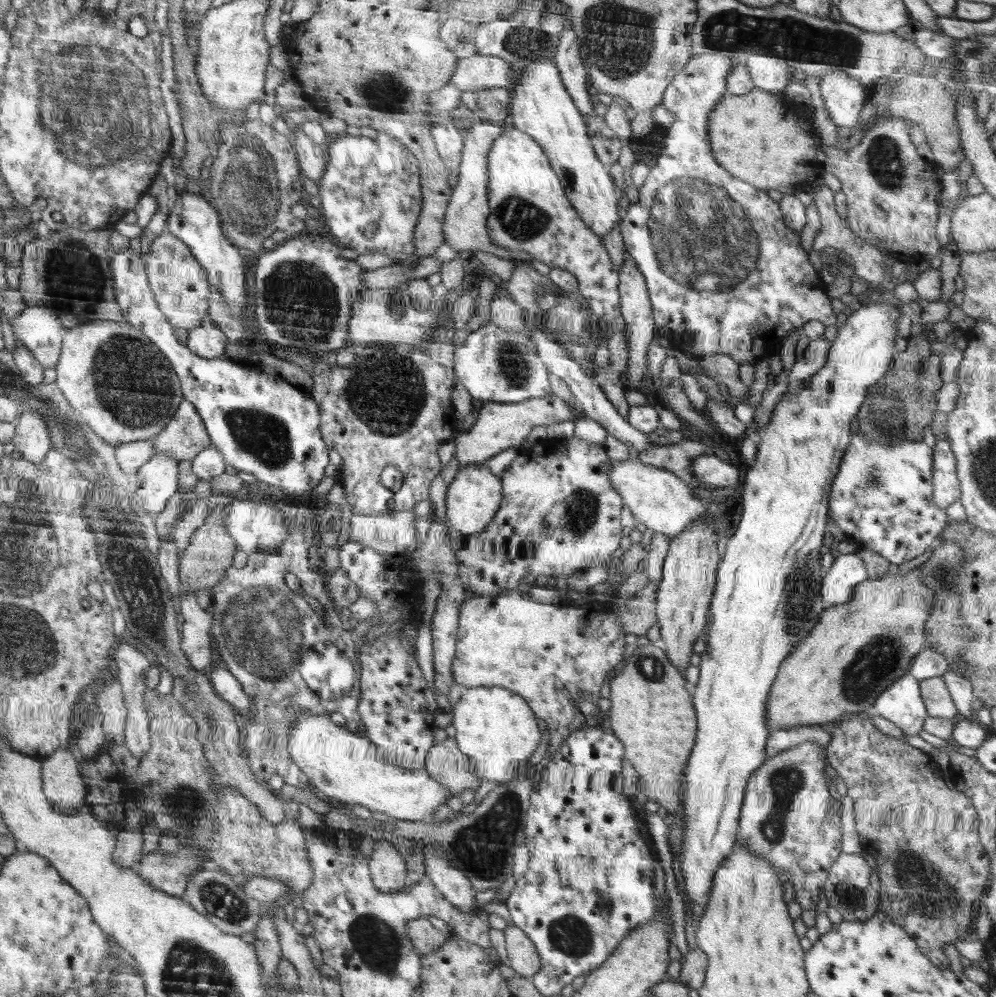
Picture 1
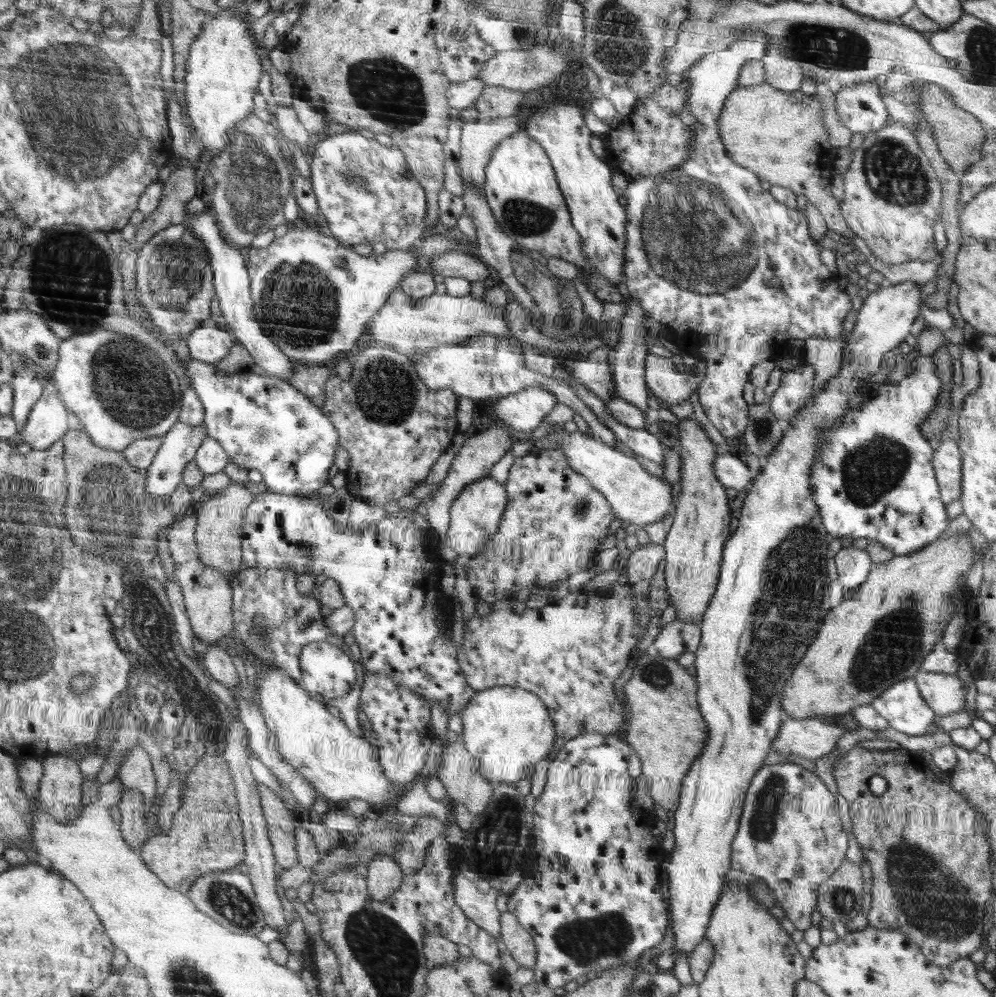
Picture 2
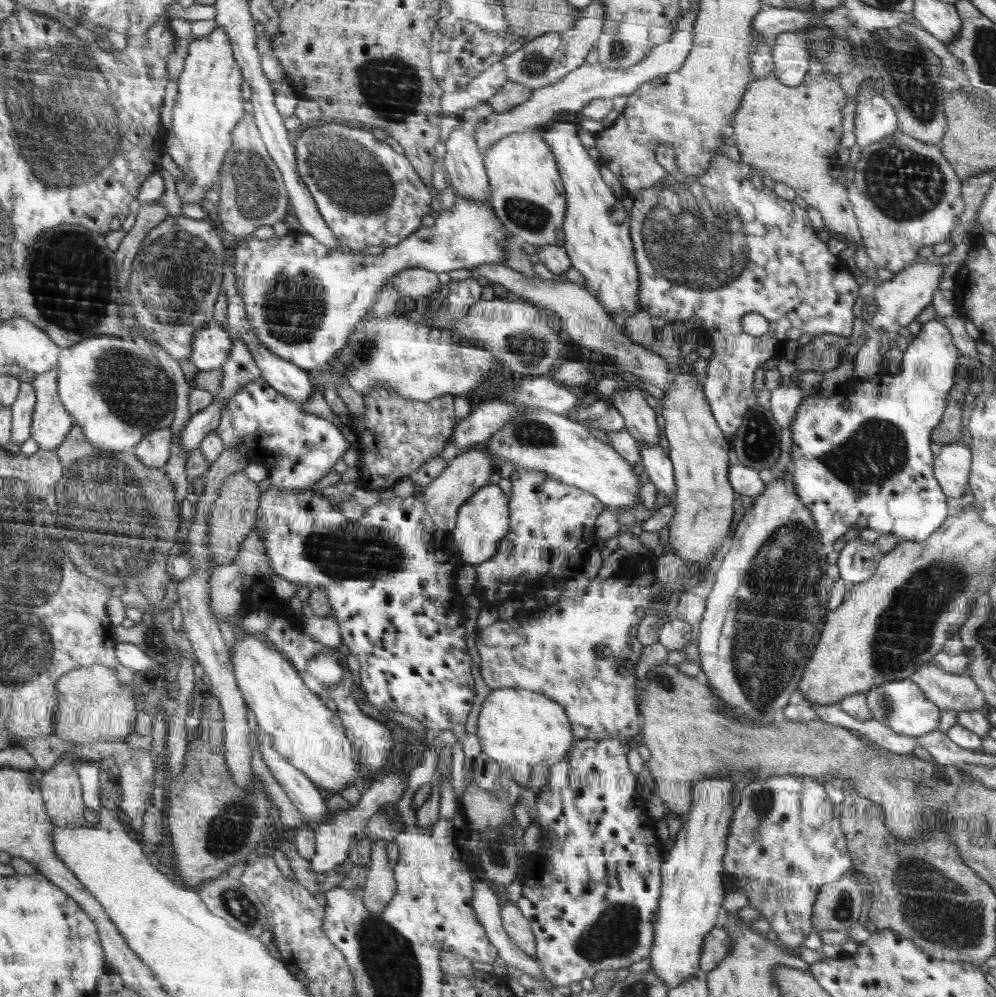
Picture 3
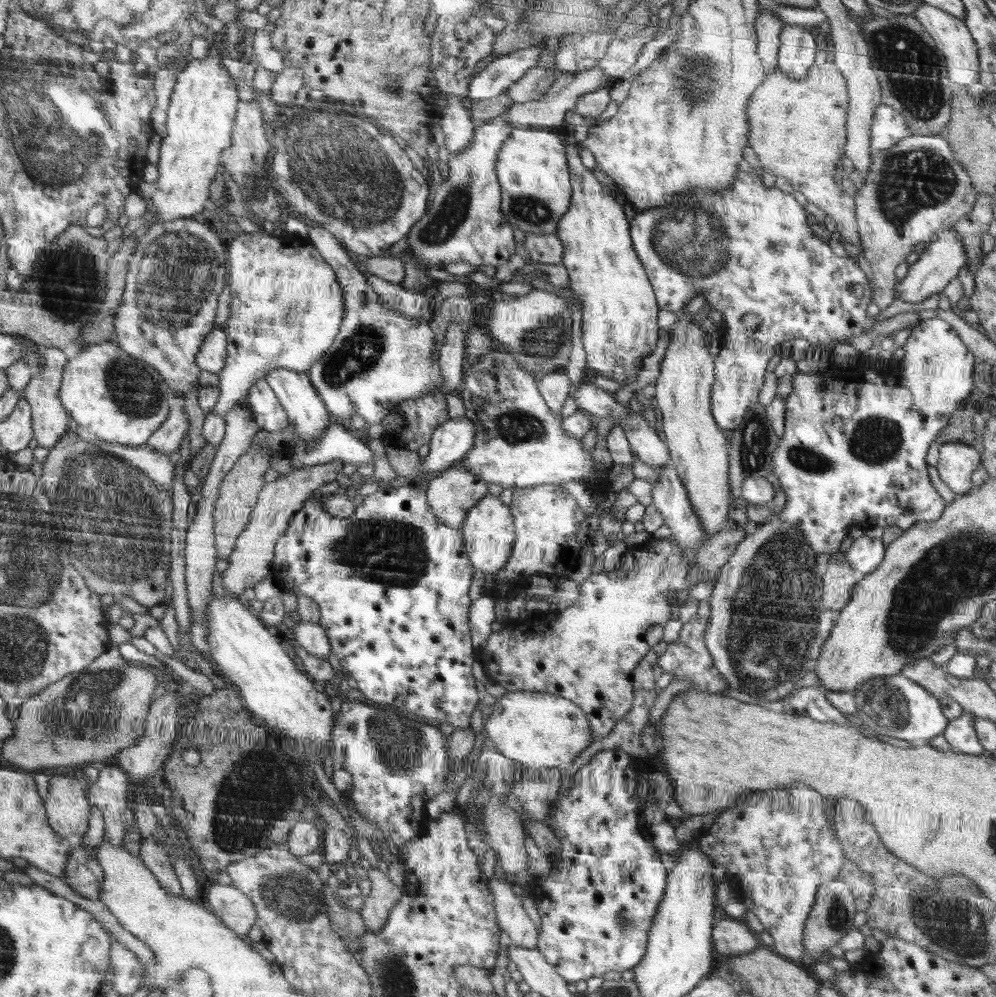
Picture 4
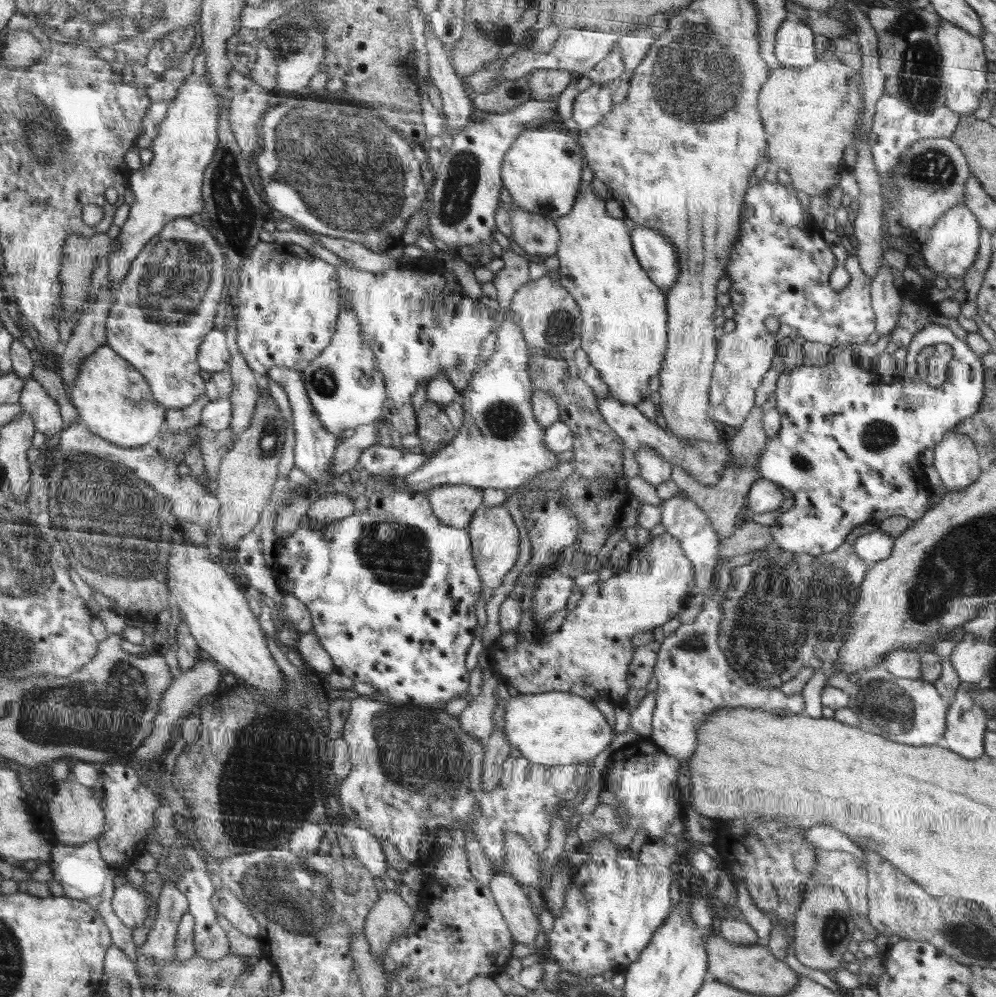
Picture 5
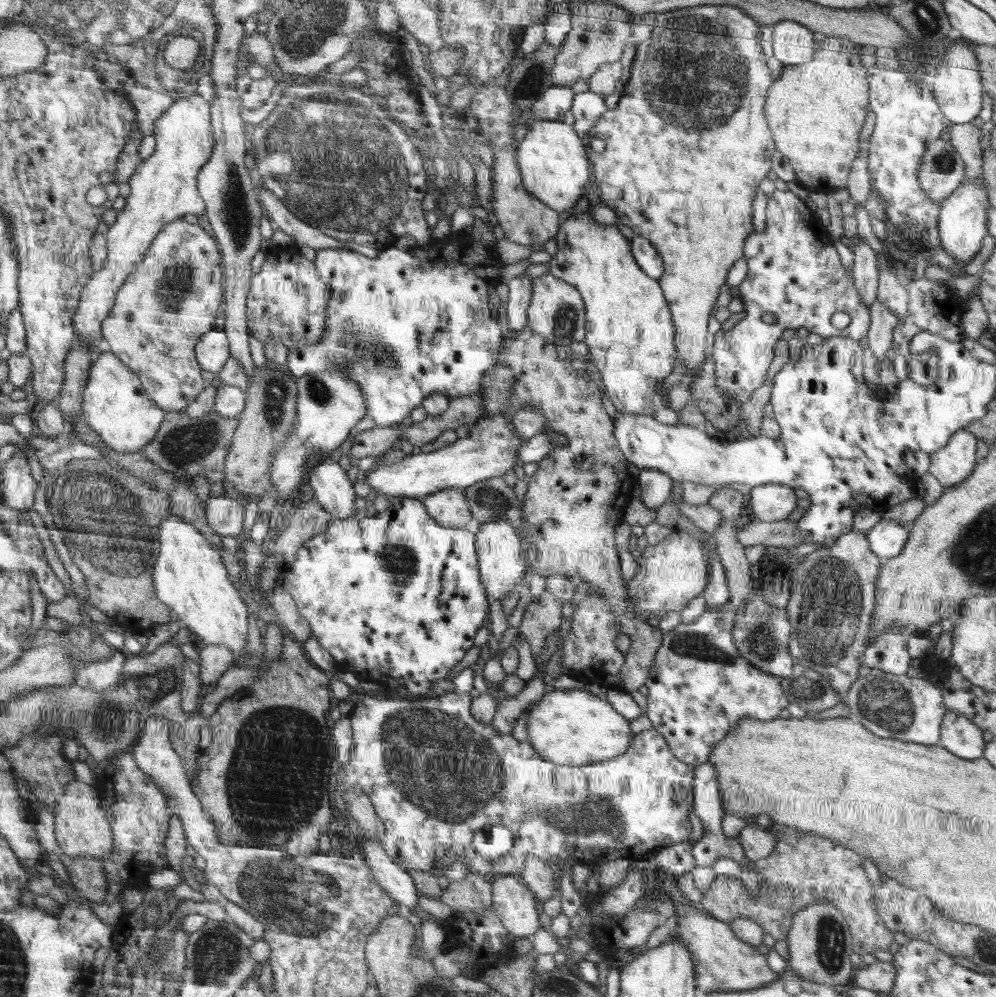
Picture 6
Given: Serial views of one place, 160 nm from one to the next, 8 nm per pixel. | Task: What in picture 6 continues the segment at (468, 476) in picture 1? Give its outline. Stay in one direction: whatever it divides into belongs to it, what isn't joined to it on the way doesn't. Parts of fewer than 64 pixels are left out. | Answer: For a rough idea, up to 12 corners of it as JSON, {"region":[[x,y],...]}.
{"region":[[504,520],[480,524],[477,556],[492,601],[526,572],[522,542]]}

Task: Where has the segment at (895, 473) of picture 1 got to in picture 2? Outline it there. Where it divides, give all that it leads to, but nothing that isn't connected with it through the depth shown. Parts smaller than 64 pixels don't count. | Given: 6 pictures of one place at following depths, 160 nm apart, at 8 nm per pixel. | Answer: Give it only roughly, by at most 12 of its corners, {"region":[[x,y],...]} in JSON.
{"region":[[932,356],[821,432],[812,500],[833,537],[895,556],[949,526],[919,431]]}

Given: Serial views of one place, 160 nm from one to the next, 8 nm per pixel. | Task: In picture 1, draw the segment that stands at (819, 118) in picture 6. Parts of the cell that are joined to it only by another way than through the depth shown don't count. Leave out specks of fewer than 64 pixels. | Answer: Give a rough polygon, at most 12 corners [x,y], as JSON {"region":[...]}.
{"region":[[755,87],[710,111],[710,153],[758,189],[808,191],[822,140]]}

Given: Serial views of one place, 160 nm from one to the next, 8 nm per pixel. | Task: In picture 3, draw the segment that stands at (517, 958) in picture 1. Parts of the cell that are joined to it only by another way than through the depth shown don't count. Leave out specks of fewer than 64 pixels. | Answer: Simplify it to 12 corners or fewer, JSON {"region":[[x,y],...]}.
{"region":[[501,905],[505,931],[514,944],[534,956],[534,933],[521,909]]}

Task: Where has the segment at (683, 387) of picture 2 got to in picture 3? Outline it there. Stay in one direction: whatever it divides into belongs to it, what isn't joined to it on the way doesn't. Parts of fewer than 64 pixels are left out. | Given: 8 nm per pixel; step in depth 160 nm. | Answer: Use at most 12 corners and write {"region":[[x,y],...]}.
{"region":[[500,263],[468,267],[550,310],[583,351],[663,391],[665,358],[623,335],[584,287],[527,278]]}

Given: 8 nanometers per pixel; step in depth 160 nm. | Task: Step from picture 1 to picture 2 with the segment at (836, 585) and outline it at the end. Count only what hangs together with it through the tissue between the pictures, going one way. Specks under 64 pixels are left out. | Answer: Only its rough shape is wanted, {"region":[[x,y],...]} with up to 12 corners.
{"region":[[843,547],[833,556],[847,598],[873,566],[866,550]]}

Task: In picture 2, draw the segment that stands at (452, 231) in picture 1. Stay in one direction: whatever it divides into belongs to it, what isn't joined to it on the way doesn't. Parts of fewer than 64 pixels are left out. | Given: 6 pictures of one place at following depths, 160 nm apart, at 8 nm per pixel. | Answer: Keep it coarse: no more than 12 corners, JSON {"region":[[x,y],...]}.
{"region":[[520,118],[464,123],[463,182],[483,190],[486,165],[502,140],[523,127]]}

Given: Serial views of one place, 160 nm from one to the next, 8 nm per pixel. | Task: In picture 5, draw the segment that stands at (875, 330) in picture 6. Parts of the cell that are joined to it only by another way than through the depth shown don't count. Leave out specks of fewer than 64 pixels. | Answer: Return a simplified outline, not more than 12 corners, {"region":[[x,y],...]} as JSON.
{"region":[[890,266],[869,285],[879,336],[892,332],[903,306]]}

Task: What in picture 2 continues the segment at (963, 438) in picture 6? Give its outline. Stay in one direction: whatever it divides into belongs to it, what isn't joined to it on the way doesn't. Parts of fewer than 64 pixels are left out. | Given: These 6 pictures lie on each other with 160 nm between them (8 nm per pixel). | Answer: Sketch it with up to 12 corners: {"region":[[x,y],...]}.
{"region":[[940,441],[933,467],[940,501],[962,492],[962,459],[957,442]]}

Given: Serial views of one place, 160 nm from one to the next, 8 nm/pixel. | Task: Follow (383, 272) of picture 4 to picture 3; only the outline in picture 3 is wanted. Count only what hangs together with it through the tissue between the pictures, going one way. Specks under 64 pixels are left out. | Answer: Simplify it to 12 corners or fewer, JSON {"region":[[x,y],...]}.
{"region":[[408,268],[389,282],[403,297],[422,300],[438,292],[438,273]]}

